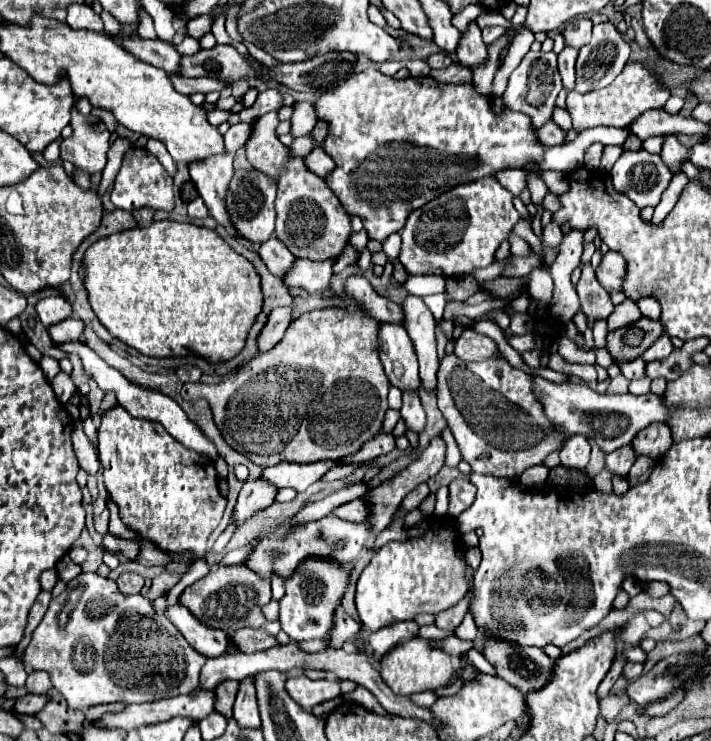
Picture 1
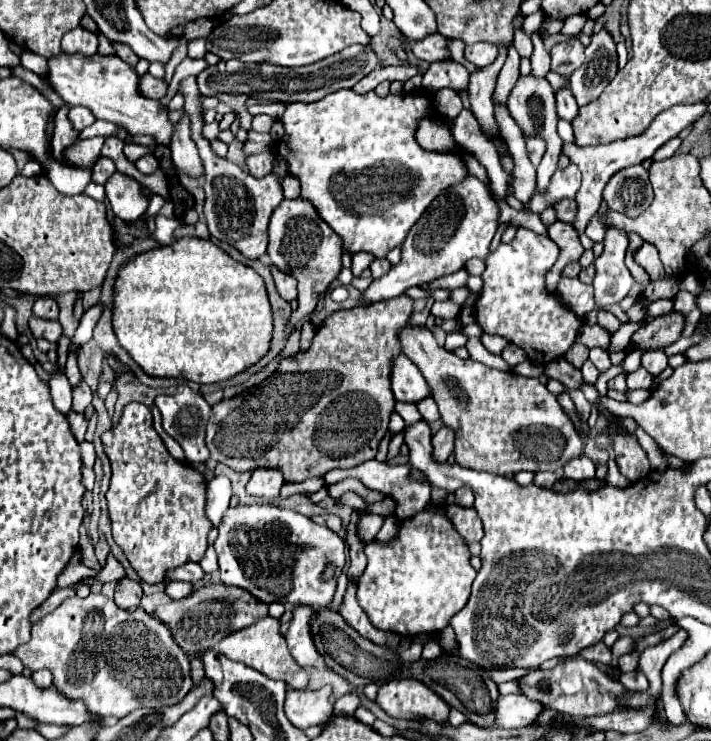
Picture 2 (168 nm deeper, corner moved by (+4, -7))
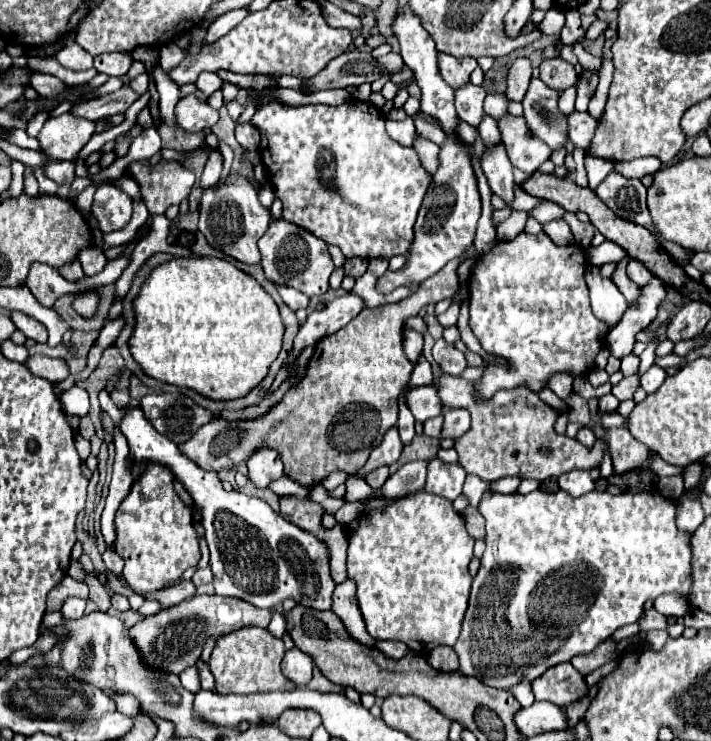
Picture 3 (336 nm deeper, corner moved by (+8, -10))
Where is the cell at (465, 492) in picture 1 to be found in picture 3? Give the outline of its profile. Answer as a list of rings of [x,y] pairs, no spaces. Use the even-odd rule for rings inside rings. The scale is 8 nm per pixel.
[[[468,476],[468,478],[466,478],[462,494],[468,498],[470,506],[478,506],[480,496],[482,496],[482,492],[486,490],[486,486],[488,486],[488,484],[486,484],[482,478],[478,478],[478,476]]]

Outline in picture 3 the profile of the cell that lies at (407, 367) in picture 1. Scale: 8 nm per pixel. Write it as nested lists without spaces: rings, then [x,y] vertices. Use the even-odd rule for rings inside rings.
[[[414,386],[414,388],[406,388],[404,390],[404,396],[406,396],[406,404],[408,404],[410,412],[420,422],[442,414],[440,398],[438,398],[434,386]]]

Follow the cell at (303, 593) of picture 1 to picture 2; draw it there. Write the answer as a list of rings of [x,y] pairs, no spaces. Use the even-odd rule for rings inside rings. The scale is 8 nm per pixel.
[[[294,607],[294,617],[286,633],[288,651],[302,669],[314,667],[320,657],[318,651],[314,651],[314,639],[310,639],[310,615],[314,615],[314,609]]]

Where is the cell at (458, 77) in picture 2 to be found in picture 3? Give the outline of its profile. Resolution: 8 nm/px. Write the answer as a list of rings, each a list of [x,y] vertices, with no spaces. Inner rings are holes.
[[[468,82],[466,86],[454,90],[454,100],[456,100],[456,110],[458,116],[468,122],[470,126],[478,126],[482,120],[482,104],[486,98],[486,90],[484,86],[474,86],[472,82]]]

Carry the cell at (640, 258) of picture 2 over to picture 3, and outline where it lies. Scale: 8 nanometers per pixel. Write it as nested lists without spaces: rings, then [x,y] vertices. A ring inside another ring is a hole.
[[[604,240],[596,248],[588,248],[588,262],[596,264],[596,266],[602,266],[606,262],[620,262],[622,258],[630,260],[630,256],[626,254],[626,250],[622,250],[622,246],[614,244],[610,240]]]

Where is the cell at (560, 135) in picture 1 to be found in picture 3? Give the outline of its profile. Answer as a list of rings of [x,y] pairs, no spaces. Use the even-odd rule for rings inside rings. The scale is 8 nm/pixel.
[[[510,114],[502,116],[498,120],[498,130],[502,134],[504,146],[508,148],[508,156],[514,168],[524,172],[536,172],[536,168],[550,158],[552,150],[540,138],[534,138],[530,134],[526,120],[522,116],[510,116]]]

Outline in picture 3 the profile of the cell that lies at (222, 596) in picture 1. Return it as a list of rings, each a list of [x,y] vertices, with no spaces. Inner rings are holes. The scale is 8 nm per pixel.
[[[204,594],[204,596],[194,596],[186,602],[180,602],[178,606],[164,608],[154,616],[146,616],[144,620],[136,622],[130,628],[130,636],[140,648],[146,664],[180,674],[184,668],[196,664],[196,660],[202,654],[202,646],[206,644],[208,638],[218,640],[220,636],[246,626],[266,628],[270,622],[270,616],[272,616],[270,610],[258,610],[256,606],[250,606],[248,602],[242,602],[240,598],[222,598],[218,594],[212,594],[212,596]]]

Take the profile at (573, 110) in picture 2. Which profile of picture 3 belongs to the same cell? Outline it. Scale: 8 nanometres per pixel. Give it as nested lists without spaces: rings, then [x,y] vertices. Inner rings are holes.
[[[572,112],[568,116],[568,136],[574,146],[586,148],[590,144],[590,138],[594,136],[594,130],[596,130],[596,120],[588,112],[586,114]]]

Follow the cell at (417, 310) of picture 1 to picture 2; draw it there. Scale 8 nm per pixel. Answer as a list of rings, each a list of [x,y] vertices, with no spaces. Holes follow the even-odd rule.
[[[422,399],[422,403],[418,403],[418,411],[422,413],[426,423],[432,423],[432,421],[440,419],[440,411],[438,411],[434,399]]]

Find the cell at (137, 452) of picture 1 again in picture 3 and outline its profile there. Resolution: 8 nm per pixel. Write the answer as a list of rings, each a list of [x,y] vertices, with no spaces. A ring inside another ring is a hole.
[[[144,462],[144,472],[134,480],[130,494],[120,504],[114,518],[114,526],[116,526],[114,550],[126,562],[122,576],[126,578],[132,590],[154,592],[154,590],[160,590],[162,586],[176,584],[186,568],[196,566],[200,562],[198,538],[194,534],[194,524],[192,524],[192,512],[194,512],[194,500],[190,498],[188,490],[184,490],[184,486],[174,478],[174,474],[158,462]]]

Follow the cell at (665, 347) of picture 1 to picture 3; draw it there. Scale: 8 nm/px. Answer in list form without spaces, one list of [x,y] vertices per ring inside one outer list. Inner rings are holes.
[[[652,364],[652,366],[642,374],[642,378],[640,378],[640,386],[642,386],[648,394],[652,394],[652,392],[656,392],[656,390],[660,388],[660,384],[664,382],[664,378],[666,378],[664,368]]]

